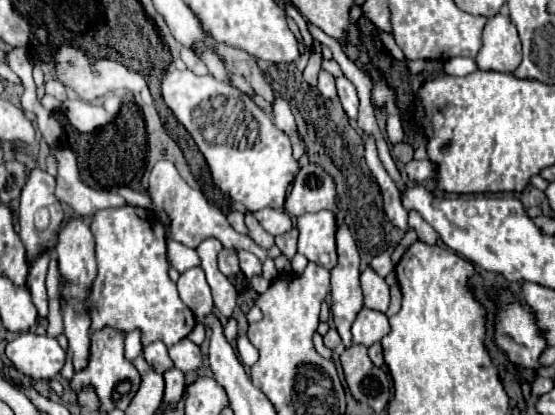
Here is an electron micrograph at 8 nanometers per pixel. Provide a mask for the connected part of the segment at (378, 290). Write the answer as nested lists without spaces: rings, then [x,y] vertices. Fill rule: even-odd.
[[[366,267],[360,273],[360,285],[364,293],[364,305],[374,311],[386,311],[390,303],[390,293],[388,293],[388,283],[384,277],[380,277],[372,267]]]

